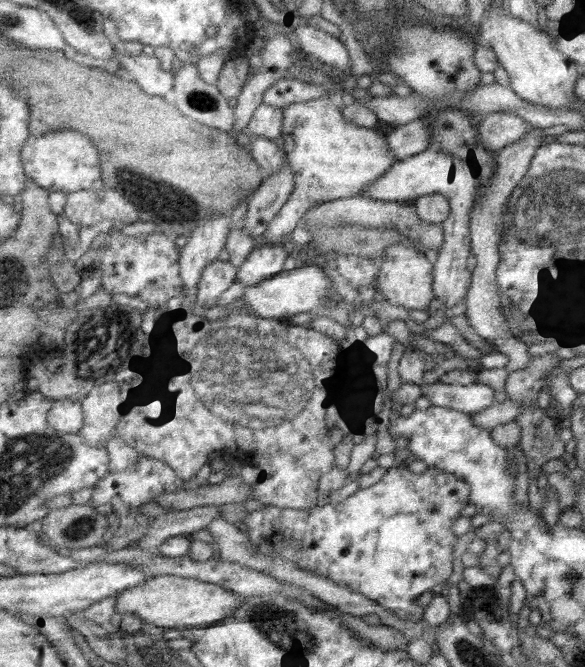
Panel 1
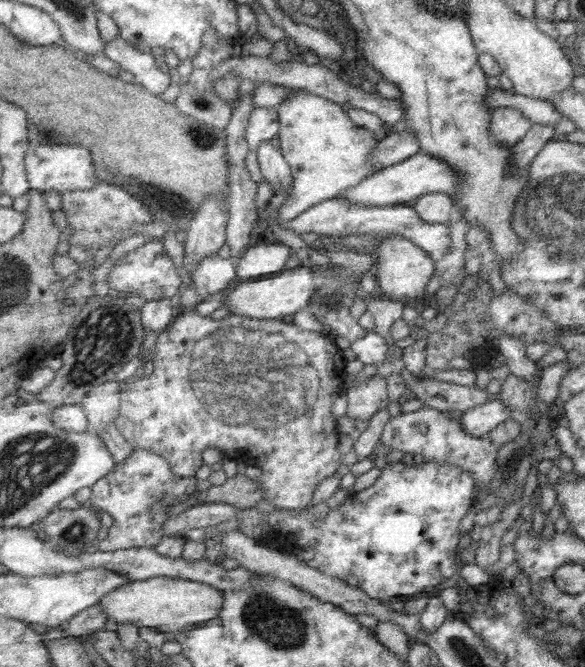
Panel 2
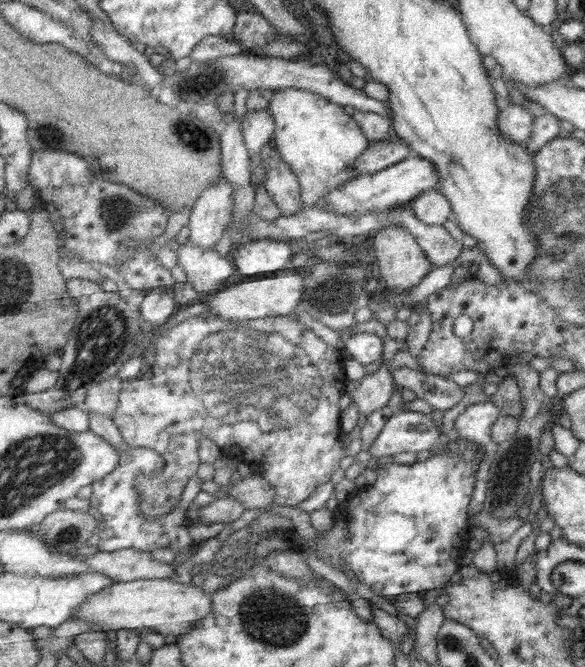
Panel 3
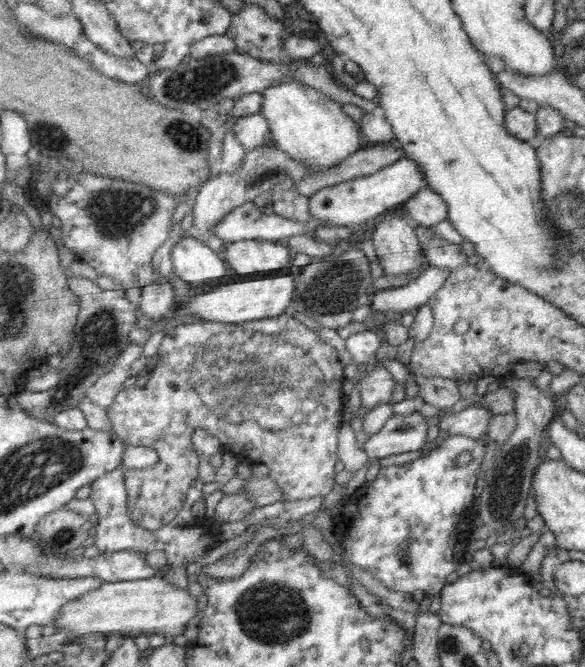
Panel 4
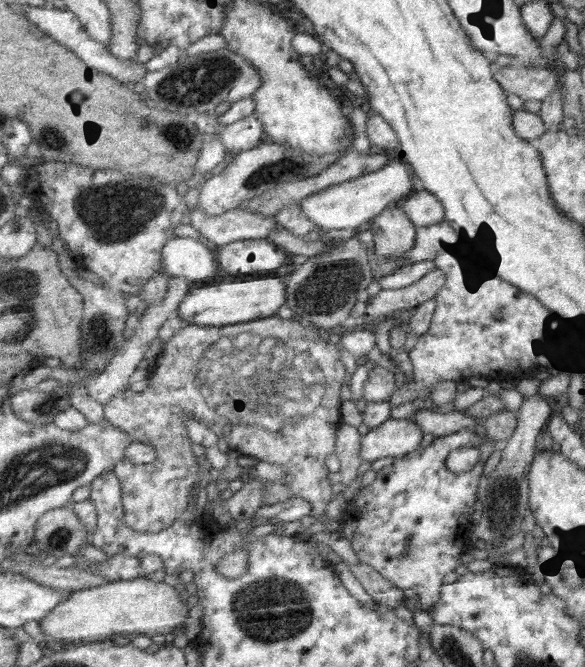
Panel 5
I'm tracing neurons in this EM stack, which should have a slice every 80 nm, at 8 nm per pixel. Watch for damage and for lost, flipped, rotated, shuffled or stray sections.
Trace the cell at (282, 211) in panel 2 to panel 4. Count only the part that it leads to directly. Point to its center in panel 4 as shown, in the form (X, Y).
(306, 123)

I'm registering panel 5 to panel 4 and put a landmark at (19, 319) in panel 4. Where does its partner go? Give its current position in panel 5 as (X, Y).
(19, 319)

